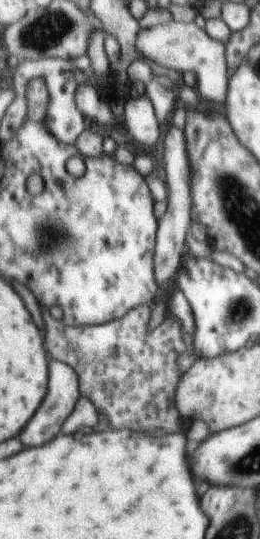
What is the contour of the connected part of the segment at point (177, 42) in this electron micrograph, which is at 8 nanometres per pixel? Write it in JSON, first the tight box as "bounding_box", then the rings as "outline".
{"bounding_box":[135,20,229,108],"outline":[[[174,20],[167,24],[158,24],[149,30],[139,30],[135,43],[136,49],[144,56],[164,67],[176,71],[193,71],[197,77],[197,88],[203,101],[220,108],[225,102],[227,81],[229,80],[227,61],[225,60],[225,45],[212,39],[205,29],[194,22],[184,23]]]}

